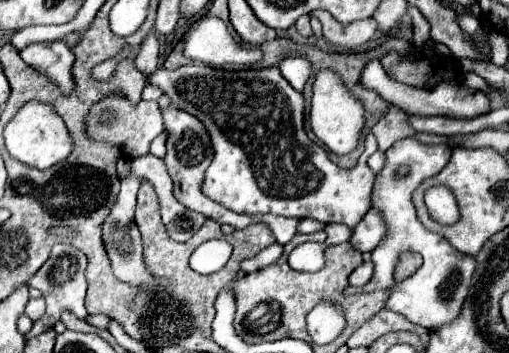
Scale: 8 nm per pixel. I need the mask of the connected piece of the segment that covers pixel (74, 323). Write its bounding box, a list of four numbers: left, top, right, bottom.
[62,312,92,330]

